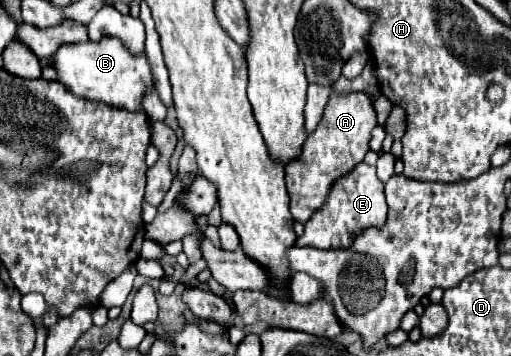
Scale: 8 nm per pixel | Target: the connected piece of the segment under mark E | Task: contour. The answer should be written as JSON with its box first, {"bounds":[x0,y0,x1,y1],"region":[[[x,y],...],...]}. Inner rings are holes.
{"bounds":[296,163,386,249],"region":[[[360,163],[354,173],[338,179],[332,189],[330,197],[320,211],[312,215],[306,223],[306,233],[296,241],[298,247],[318,247],[318,249],[336,249],[336,247],[350,247],[352,235],[360,233],[372,225],[384,225],[386,221],[386,199],[384,199],[384,183],[376,177],[376,167]],[[344,191],[344,193],[340,193]]]}

